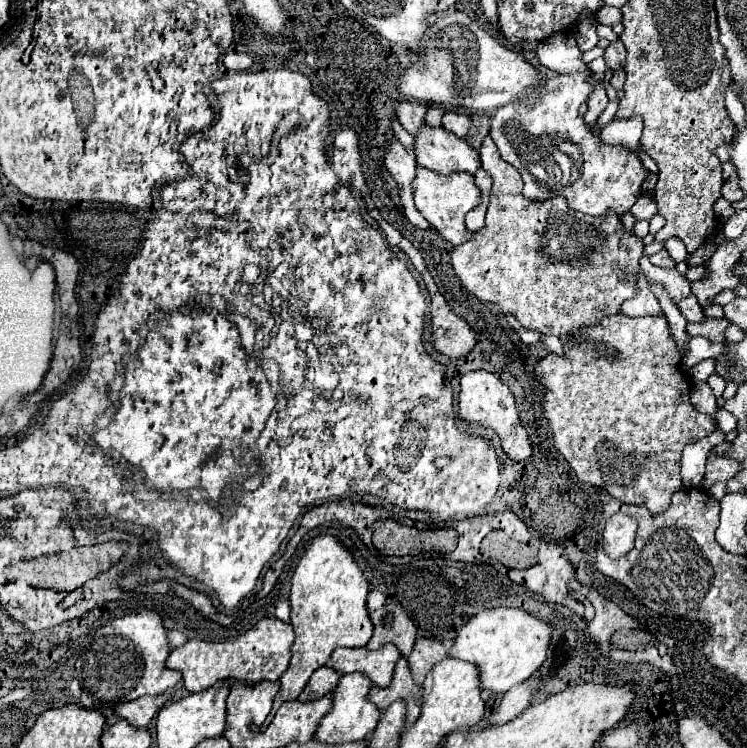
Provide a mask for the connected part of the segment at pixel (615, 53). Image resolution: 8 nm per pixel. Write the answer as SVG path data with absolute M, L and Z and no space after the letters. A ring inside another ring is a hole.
M621 40L611 42L609 48L603 52L603 58L611 70L621 70L625 66L625 56L627 56L627 52L625 52L625 46Z

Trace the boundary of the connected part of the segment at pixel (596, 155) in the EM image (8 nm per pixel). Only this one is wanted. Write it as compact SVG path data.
M561 74L549 78L549 84L545 84L543 100L537 102L531 108L525 108L523 104L511 104L505 108L499 108L491 122L491 138L499 148L499 154L505 162L515 166L519 174L523 176L523 194L531 200L541 198L553 198L553 196L565 196L569 206L573 210L601 216L607 208L615 210L617 214L623 214L629 210L639 194L641 184L647 178L647 168L639 160L635 152L631 152L627 146L609 146L603 144L597 134L591 132L591 128L585 124L583 116L579 114L579 104L583 104L591 94L591 86L587 84L585 74Z

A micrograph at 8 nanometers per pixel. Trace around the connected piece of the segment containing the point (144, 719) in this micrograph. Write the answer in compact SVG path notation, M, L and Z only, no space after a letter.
M161 694L161 696L141 696L137 700L131 702L123 702L115 708L115 712L121 718L127 718L133 726L137 728L145 728L151 718L169 702L169 694Z

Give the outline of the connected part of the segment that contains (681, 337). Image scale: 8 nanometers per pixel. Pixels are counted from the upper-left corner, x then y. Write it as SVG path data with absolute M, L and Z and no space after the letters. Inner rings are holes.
M651 286L651 290L655 292L655 296L657 296L659 302L661 302L661 308L665 310L667 322L669 322L669 326L671 326L671 334L673 334L673 338L675 338L675 342L677 342L677 348L679 348L681 356L683 356L685 336L687 336L687 320L685 320L685 316L679 312L679 308L669 300L667 292L665 292L661 286Z

